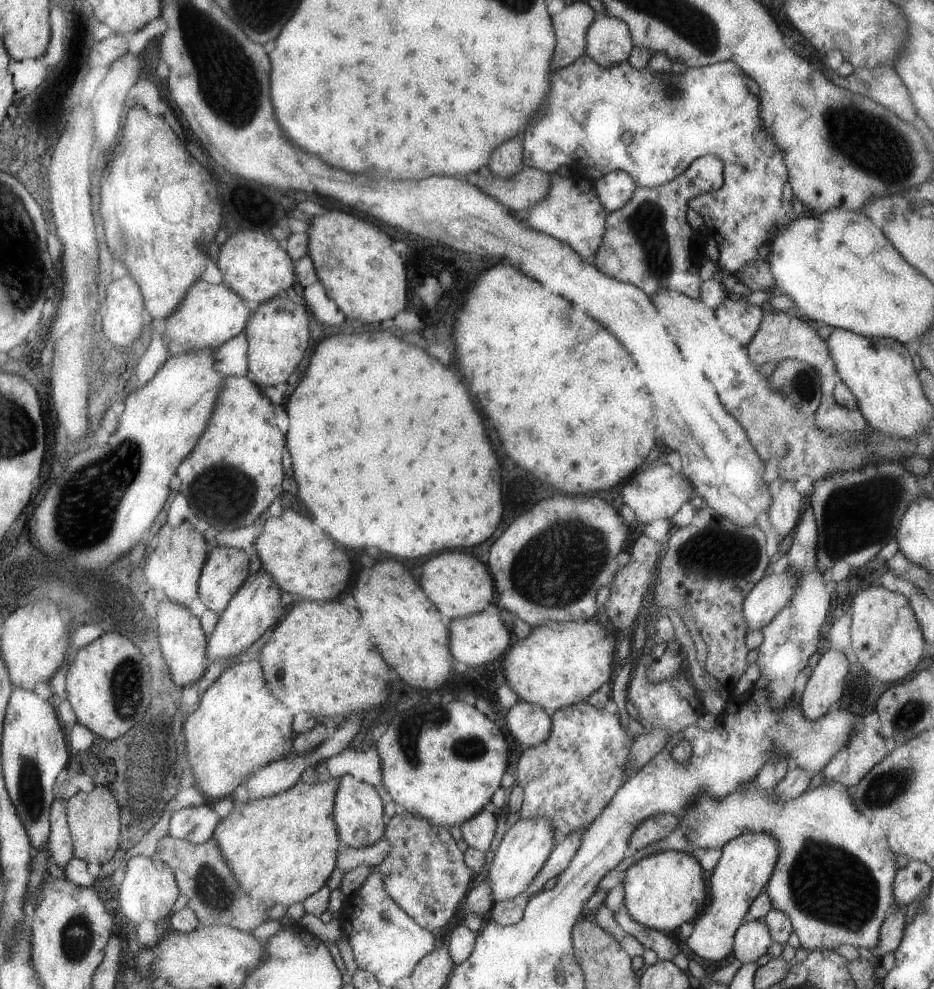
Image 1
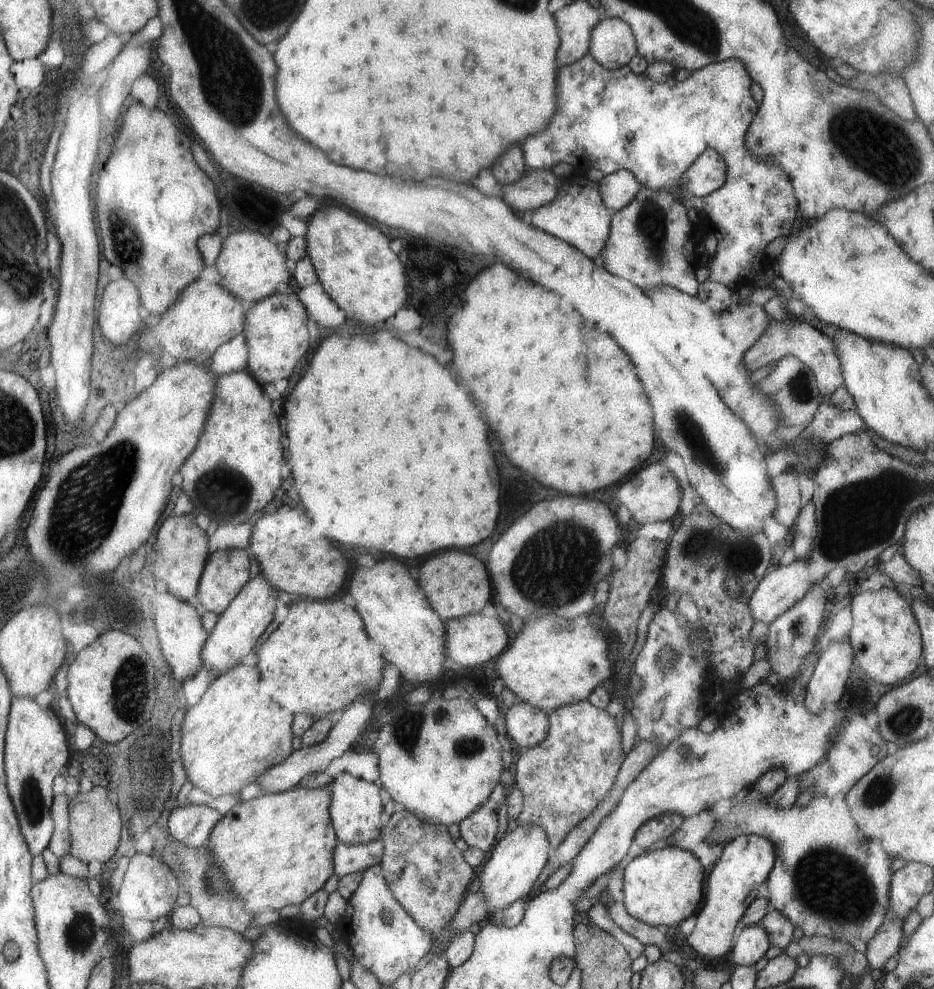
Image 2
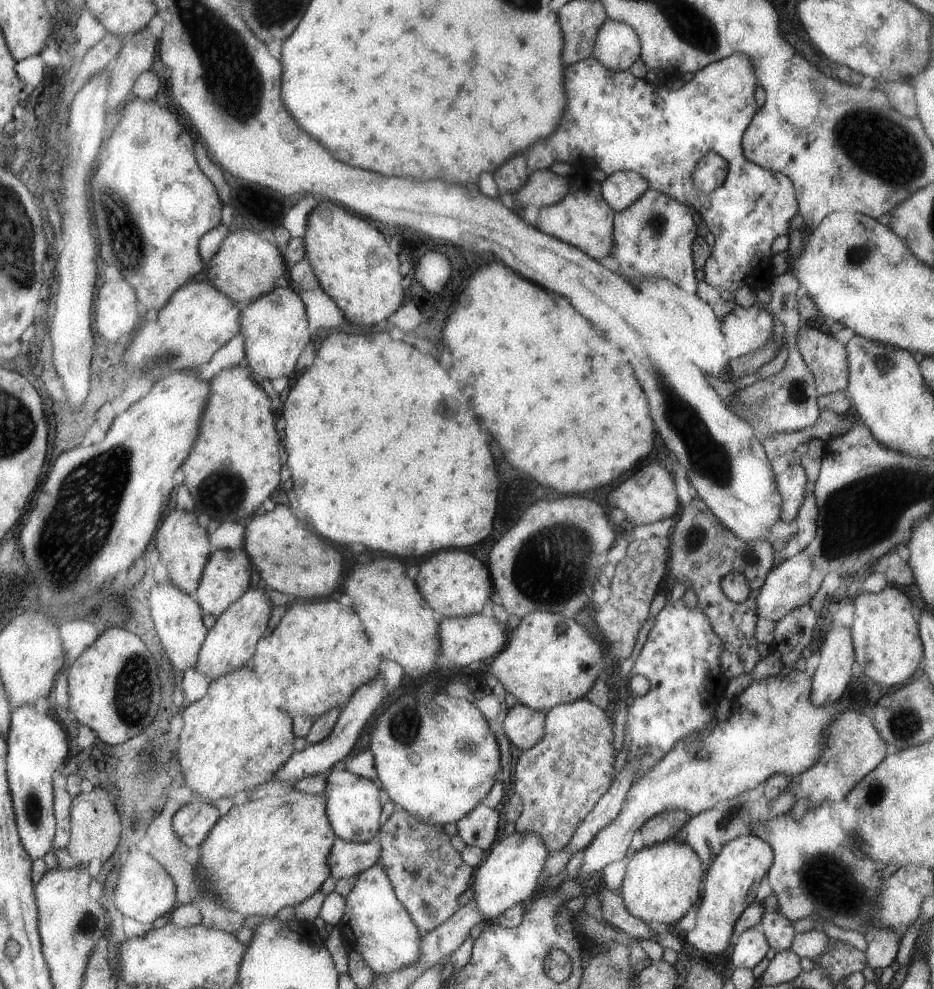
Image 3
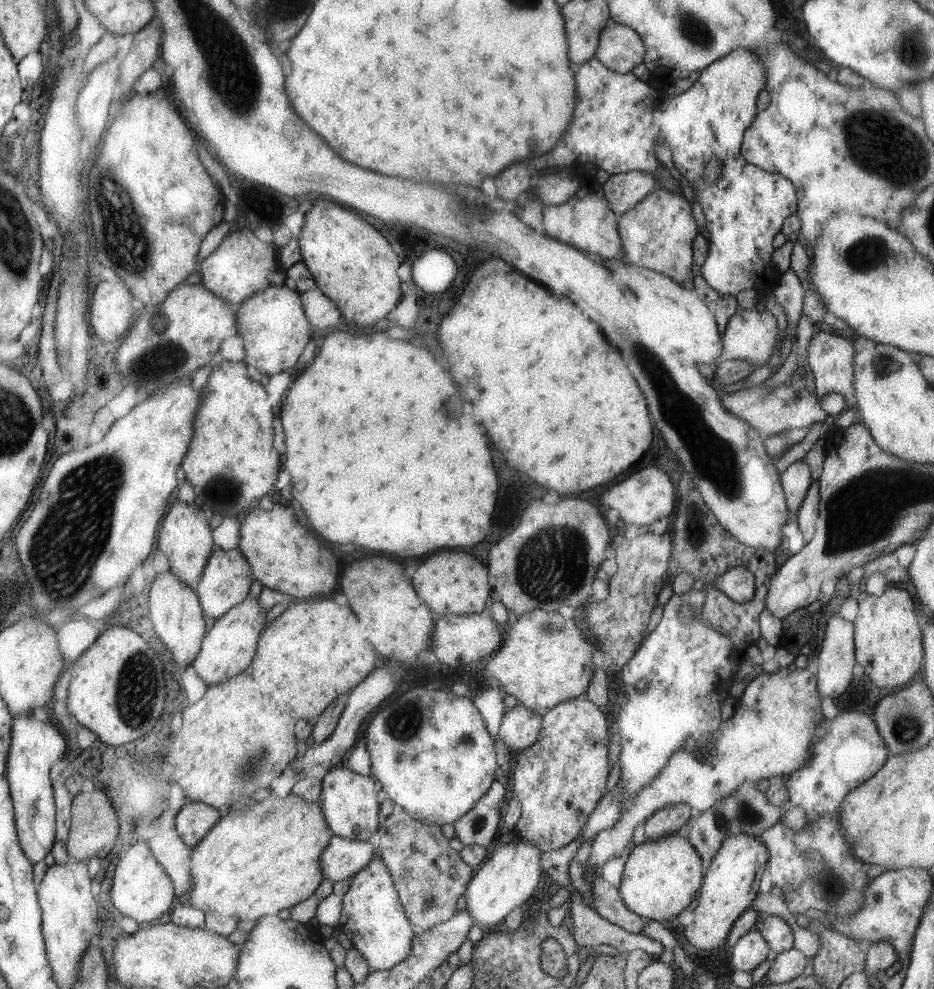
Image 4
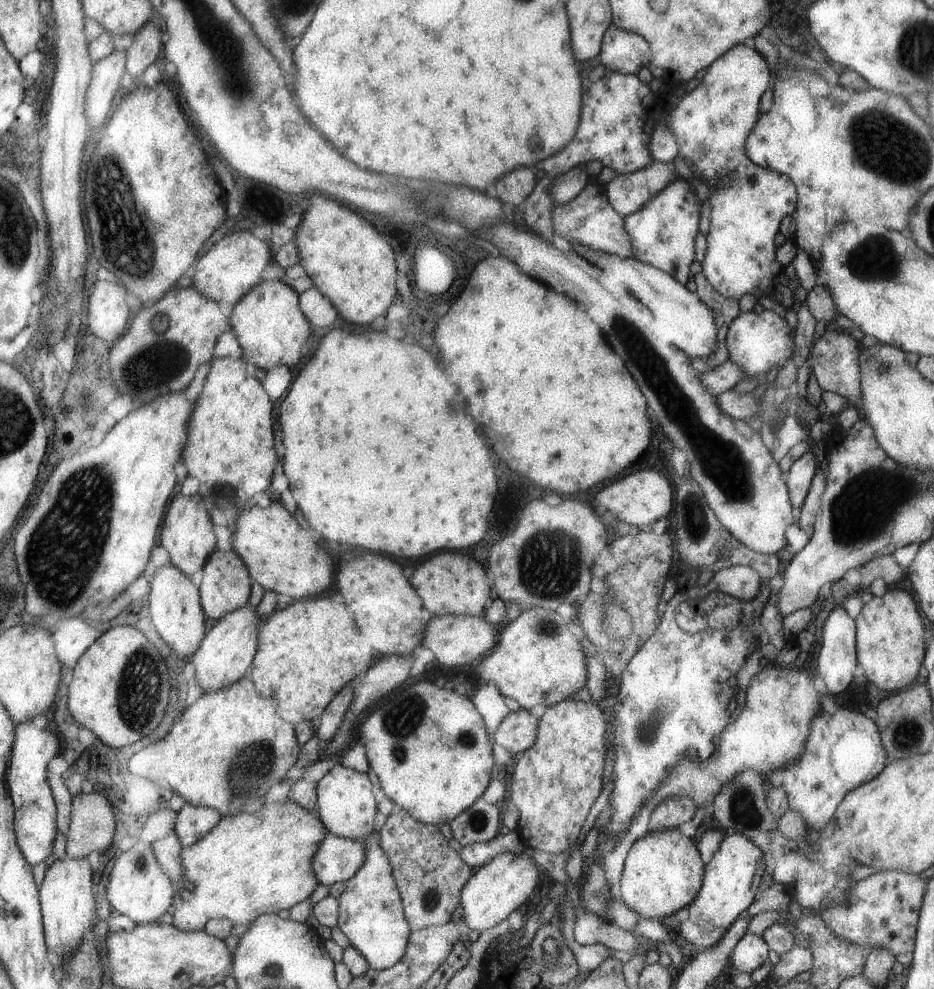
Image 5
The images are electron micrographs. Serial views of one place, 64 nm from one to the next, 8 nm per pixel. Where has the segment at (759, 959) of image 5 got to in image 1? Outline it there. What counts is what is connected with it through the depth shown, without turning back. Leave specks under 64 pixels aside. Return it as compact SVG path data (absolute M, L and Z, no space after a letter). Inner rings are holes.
M745 920L735 932L735 942L733 942L735 960L739 960L741 964L751 964L759 956L767 954L771 942L773 942L771 934L763 924L763 920L755 920L755 922Z

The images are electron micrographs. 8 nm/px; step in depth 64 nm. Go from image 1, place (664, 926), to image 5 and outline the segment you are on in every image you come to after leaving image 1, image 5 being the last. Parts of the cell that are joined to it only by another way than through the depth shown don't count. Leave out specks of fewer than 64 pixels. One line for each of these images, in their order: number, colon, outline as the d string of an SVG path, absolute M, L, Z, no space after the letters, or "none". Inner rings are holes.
2: M665 846L659 850L643 852L625 866L623 892L631 916L647 922L649 926L677 926L689 914L695 914L703 896L703 864L701 860L679 846Z
3: M751 832L747 836L731 838L721 848L719 856L713 858L709 870L701 872L703 862L699 860L699 854L689 844L671 838L663 844L647 848L643 846L643 850L635 852L633 858L629 858L623 880L623 898L627 900L627 908L635 916L647 922L655 920L669 926L671 922L679 922L679 918L687 912L687 908L699 900L699 882L701 874L705 874L703 900L699 900L697 906L697 924L691 932L685 934L685 940L699 952L721 954L731 944L735 922L753 904L757 886L763 874L769 872L771 862L773 862L771 846Z
4: M739 832L729 834L727 840L723 840L717 856L707 868L707 876L703 876L701 872L701 862L703 860L695 846L679 834L663 836L659 840L645 840L645 844L637 846L631 852L621 876L619 890L623 892L623 898L633 912L647 918L647 922L661 924L669 918L677 918L677 914L681 914L681 910L699 892L699 900L693 910L693 922L685 924L681 932L685 934L689 944L709 952L725 946L735 920L751 908L751 902L757 898L759 878L769 862L769 852L765 844ZM701 878L705 878L703 884ZM699 886L703 886L703 890L699 890Z
5: M677 828L645 834L633 844L625 858L625 870L621 876L621 898L629 908L649 920L671 916L677 910L689 906L689 918L679 924L679 934L687 942L705 950L713 948L713 944L717 944L733 926L737 916L753 904L755 890L761 884L761 876L769 870L769 860L765 850L757 848L743 834L731 832L725 834L717 852L707 862L707 874L703 874L701 860L701 852L693 838L685 838ZM701 878L705 878L703 886ZM693 898L695 902L689 904Z

